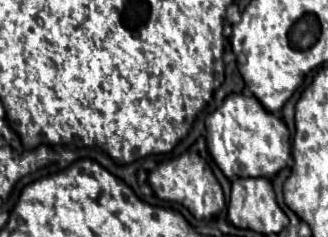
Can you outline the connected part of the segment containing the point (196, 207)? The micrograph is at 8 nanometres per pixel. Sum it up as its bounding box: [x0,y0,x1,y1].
[149,153,225,219]

